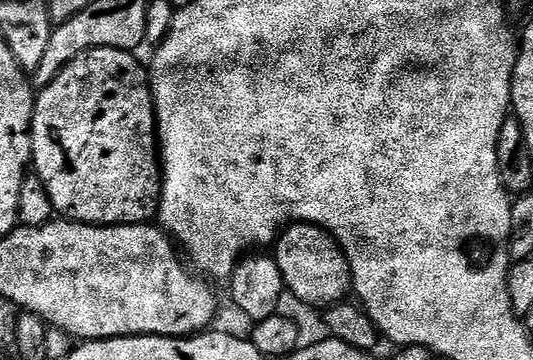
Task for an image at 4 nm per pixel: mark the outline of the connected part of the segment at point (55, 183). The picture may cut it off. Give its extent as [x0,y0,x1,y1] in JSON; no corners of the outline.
[30,48,162,224]

